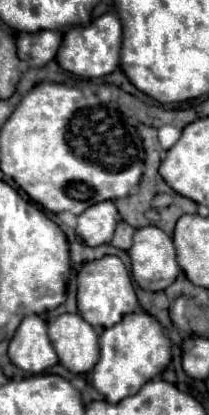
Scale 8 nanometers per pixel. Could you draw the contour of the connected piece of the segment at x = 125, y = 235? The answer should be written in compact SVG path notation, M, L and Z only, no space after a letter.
M120 221L118 227L116 227L116 233L114 233L114 239L112 239L112 245L118 247L118 249L124 249L128 251L130 245L132 245L132 235L134 235L134 227L128 225L126 221Z

